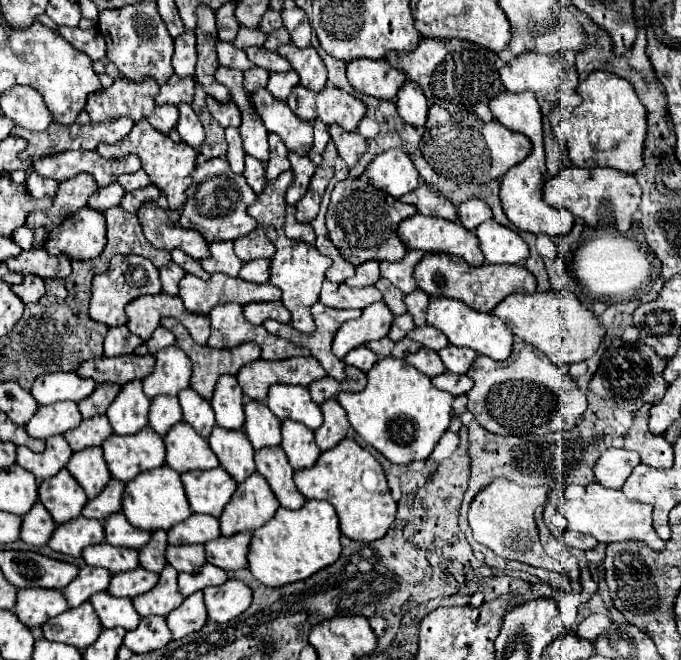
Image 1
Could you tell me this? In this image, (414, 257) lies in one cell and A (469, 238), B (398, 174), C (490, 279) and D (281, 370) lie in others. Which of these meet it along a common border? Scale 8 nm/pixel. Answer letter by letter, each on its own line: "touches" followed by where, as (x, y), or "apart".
A: touches (417, 249)
B: apart
C: touches (414, 277)
D: apart

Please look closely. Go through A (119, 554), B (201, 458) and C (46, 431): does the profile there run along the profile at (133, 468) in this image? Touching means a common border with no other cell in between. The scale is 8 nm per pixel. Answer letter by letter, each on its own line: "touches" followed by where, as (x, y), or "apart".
A: apart
B: touches (164, 449)
C: apart

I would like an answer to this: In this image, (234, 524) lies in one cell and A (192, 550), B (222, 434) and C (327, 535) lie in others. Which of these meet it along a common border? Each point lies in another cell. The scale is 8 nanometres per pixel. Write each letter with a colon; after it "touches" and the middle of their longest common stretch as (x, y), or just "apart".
A: apart
B: touches (247, 477)
C: touches (267, 520)

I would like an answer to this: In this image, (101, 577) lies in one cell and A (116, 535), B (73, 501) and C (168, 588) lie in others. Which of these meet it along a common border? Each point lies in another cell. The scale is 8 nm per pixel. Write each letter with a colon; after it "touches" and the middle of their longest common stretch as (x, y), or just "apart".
A: apart
B: apart
C: apart

